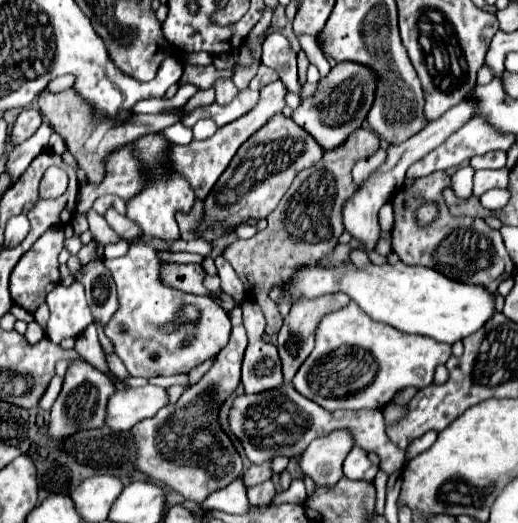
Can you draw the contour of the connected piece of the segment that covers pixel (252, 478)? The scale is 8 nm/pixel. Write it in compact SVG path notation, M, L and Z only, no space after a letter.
M265 462L261 466L251 466L245 474L243 474L243 484L245 488L251 488L255 484L261 484L265 480L271 478L271 462Z

